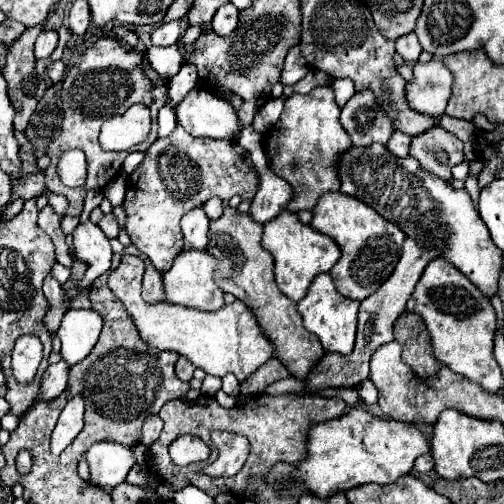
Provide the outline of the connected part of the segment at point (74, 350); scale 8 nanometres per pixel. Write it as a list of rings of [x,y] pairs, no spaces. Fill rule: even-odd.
[[[68,310],[58,328],[62,358],[72,366],[88,356],[102,330],[102,318],[94,310]]]

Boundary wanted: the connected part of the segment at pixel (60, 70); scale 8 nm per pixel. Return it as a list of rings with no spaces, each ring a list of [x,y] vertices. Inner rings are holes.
[[[58,60],[58,62],[54,62],[48,70],[48,76],[50,76],[50,80],[56,84],[56,82],[60,82],[62,78],[64,78],[64,72],[66,72],[66,64],[62,62],[62,60]]]

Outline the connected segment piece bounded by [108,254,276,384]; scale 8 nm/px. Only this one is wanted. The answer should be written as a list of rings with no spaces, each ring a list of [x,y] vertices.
[[[124,254],[120,266],[112,270],[108,286],[132,316],[146,344],[160,350],[174,350],[210,376],[222,378],[226,374],[234,374],[240,384],[248,380],[262,364],[276,358],[276,346],[272,346],[272,340],[268,340],[264,330],[258,326],[254,312],[244,302],[236,300],[234,304],[226,304],[218,312],[184,308],[178,304],[146,304],[140,296],[142,276],[144,262],[138,256]]]

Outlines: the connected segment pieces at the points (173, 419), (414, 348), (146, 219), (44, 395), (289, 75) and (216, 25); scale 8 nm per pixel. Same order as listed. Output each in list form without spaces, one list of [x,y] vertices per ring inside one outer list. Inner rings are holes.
[[[258,394],[246,400],[246,406],[234,406],[230,410],[222,408],[212,396],[198,396],[194,402],[184,404],[184,400],[172,400],[164,404],[160,410],[160,418],[164,420],[164,430],[160,438],[150,446],[148,454],[148,468],[152,472],[158,472],[158,478],[164,482],[170,482],[174,490],[180,490],[188,484],[204,490],[210,496],[216,496],[220,492],[244,492],[250,484],[250,480],[262,480],[268,476],[268,470],[272,470],[278,462],[290,462],[298,464],[302,462],[308,452],[306,452],[306,442],[308,442],[308,430],[312,424],[320,424],[332,418],[342,416],[346,410],[346,402],[340,398],[322,398],[322,396],[268,396],[268,394]],[[212,430],[224,430],[224,432],[234,432],[242,434],[250,442],[250,454],[240,470],[232,478],[214,478],[206,476],[200,468],[176,468],[170,462],[168,456],[168,446],[178,434],[192,434],[200,436],[204,442],[210,444],[210,432]]]
[[[404,312],[394,324],[396,340],[402,344],[402,360],[422,378],[436,376],[442,368],[432,352],[426,324],[414,312]]]
[[[176,124],[172,134],[158,138],[146,150],[144,160],[128,176],[126,200],[124,200],[126,232],[132,240],[132,244],[152,260],[152,264],[158,272],[164,274],[172,266],[172,260],[184,248],[184,238],[182,238],[182,230],[180,230],[180,218],[184,212],[188,212],[190,208],[202,206],[212,196],[218,196],[224,202],[228,202],[232,196],[238,194],[238,196],[242,196],[242,200],[246,200],[246,198],[252,198],[256,194],[256,190],[258,190],[258,174],[252,166],[250,156],[246,156],[246,152],[238,146],[238,142],[196,138],[196,136],[184,132],[184,128],[180,128],[180,124]]]
[[[60,360],[58,364],[48,366],[46,372],[44,372],[40,398],[42,400],[52,400],[58,394],[62,394],[66,390],[66,384],[68,384],[68,372],[70,372],[70,366],[64,364],[64,360]]]
[[[294,46],[294,48],[288,52],[286,60],[284,60],[284,70],[282,70],[280,82],[282,82],[284,86],[286,86],[286,84],[296,84],[300,78],[306,76],[309,70],[310,66],[307,61],[304,60],[300,48]]]
[[[224,4],[218,12],[216,12],[216,16],[214,16],[214,20],[212,20],[212,28],[214,28],[214,32],[216,34],[220,34],[220,36],[230,36],[234,30],[236,30],[236,24],[238,24],[238,10],[236,10],[236,6],[234,4]]]

